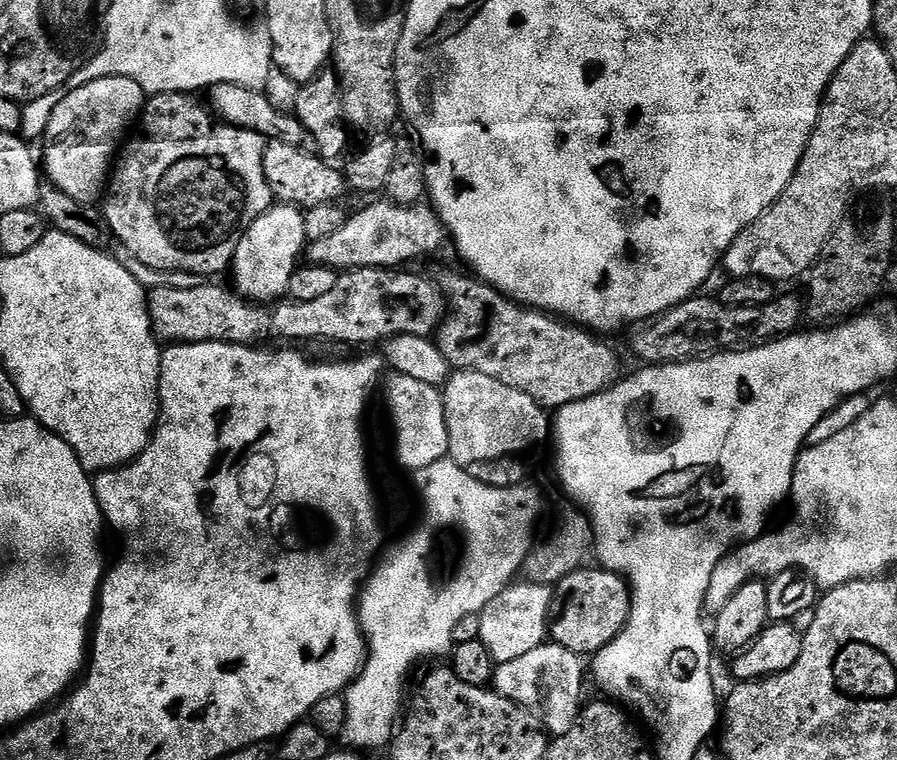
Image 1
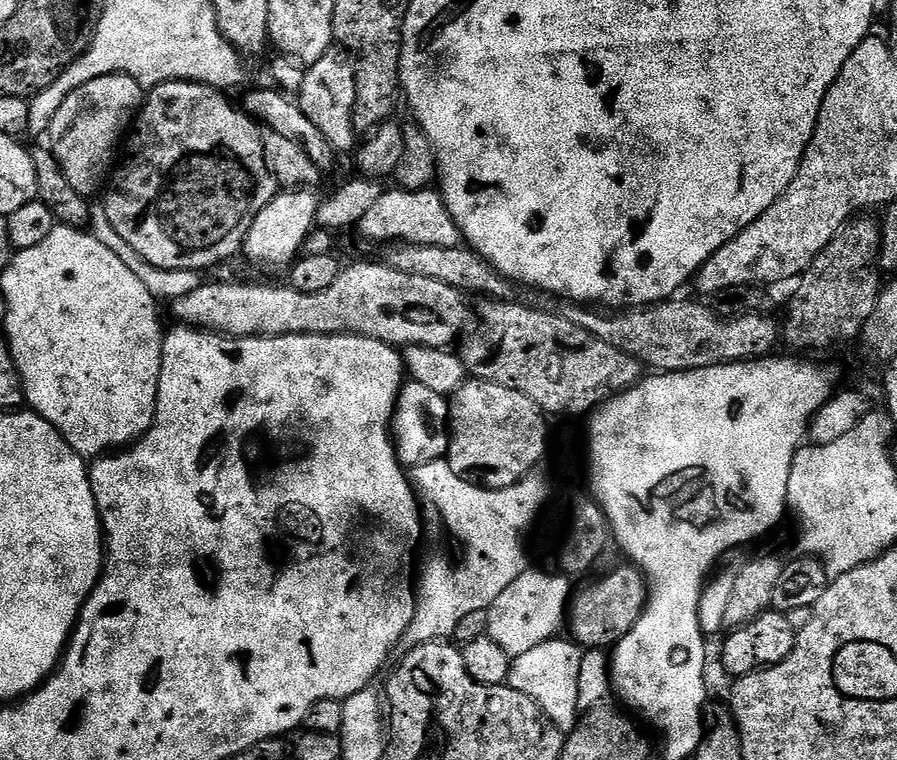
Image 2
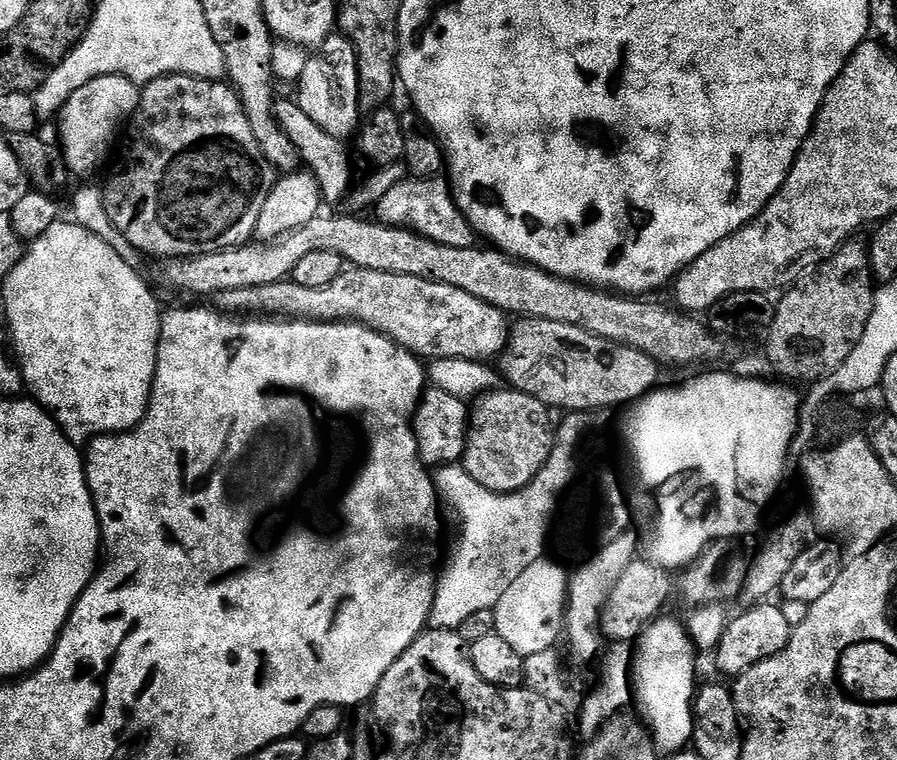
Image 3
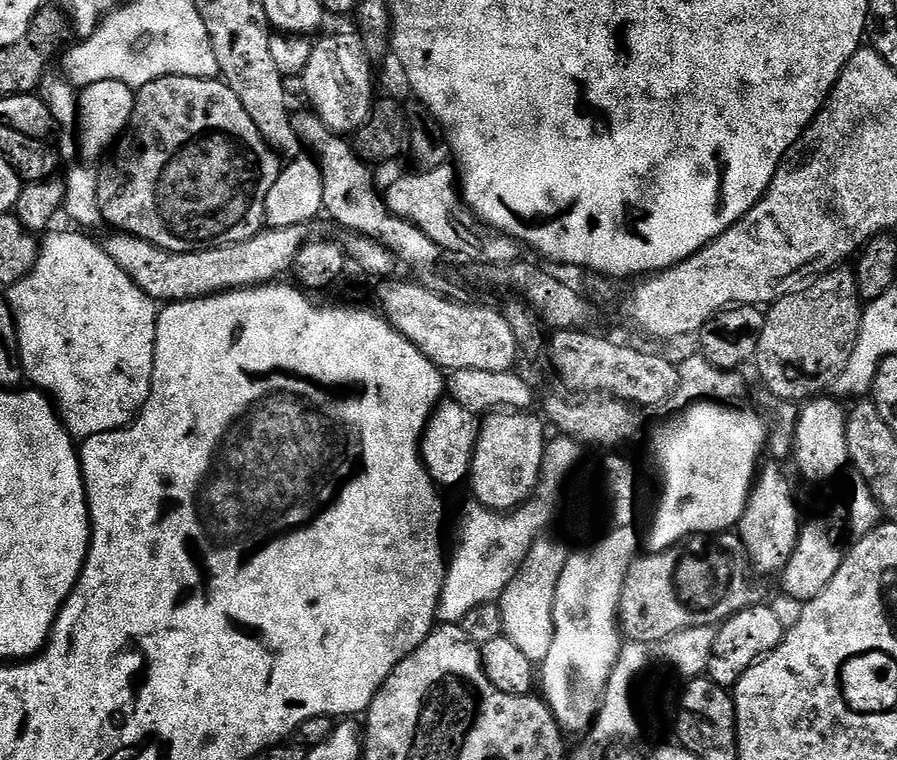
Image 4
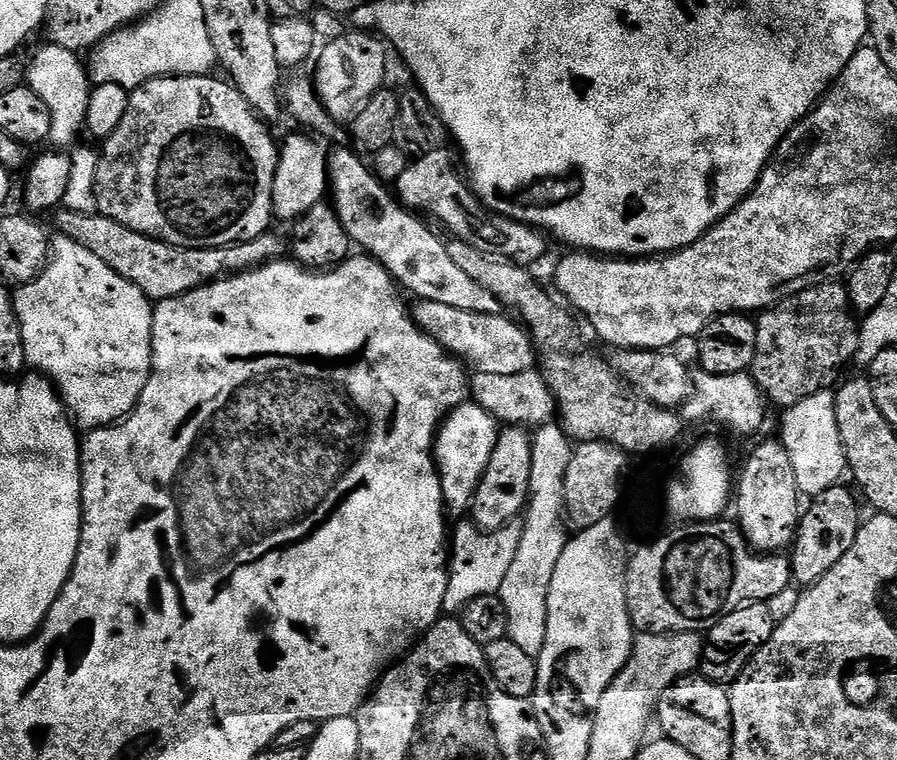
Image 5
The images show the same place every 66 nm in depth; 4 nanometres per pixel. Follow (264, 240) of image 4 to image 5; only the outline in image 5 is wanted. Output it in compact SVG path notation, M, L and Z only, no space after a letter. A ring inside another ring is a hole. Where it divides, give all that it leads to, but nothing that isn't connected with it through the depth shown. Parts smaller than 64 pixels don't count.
M60 210L55 216L56 224L60 227L59 235L86 246L90 254L102 258L110 270L122 274L126 282L138 286L138 290L142 290L142 294L146 294L153 302L181 296L213 280L235 276L237 272L250 272L261 264L281 259L286 252L285 237L283 240L275 236L272 230L241 244L227 244L217 248L183 248L155 240L146 234L138 234L138 230L130 230L130 226L122 226L122 222L114 222L114 218L106 218L97 211Z

